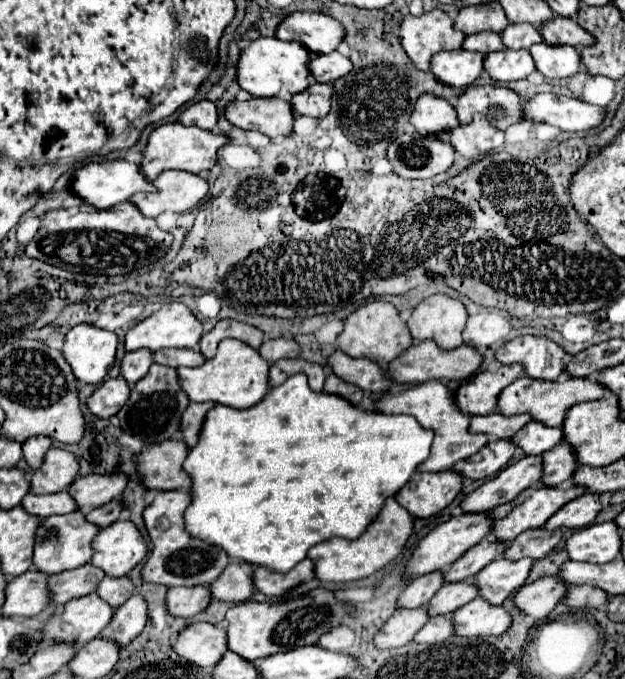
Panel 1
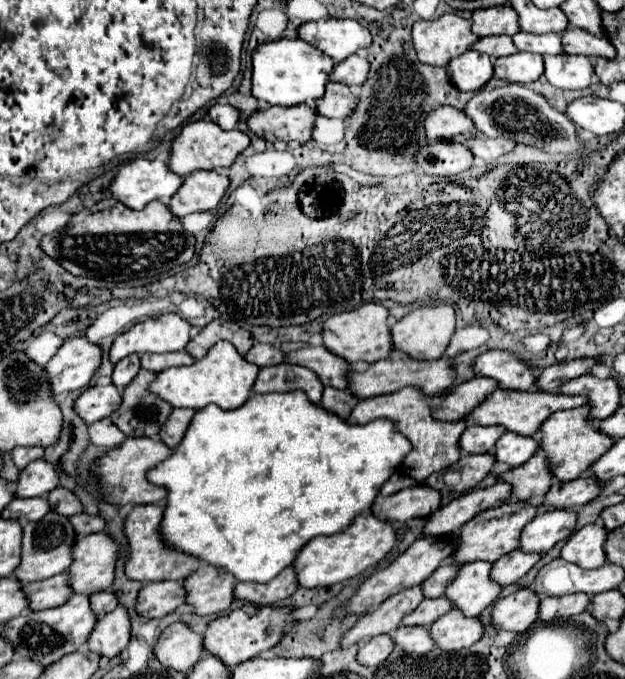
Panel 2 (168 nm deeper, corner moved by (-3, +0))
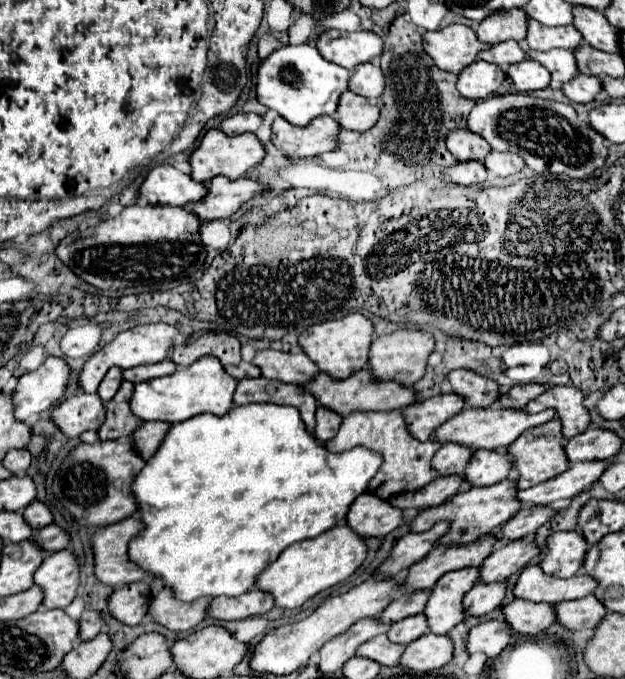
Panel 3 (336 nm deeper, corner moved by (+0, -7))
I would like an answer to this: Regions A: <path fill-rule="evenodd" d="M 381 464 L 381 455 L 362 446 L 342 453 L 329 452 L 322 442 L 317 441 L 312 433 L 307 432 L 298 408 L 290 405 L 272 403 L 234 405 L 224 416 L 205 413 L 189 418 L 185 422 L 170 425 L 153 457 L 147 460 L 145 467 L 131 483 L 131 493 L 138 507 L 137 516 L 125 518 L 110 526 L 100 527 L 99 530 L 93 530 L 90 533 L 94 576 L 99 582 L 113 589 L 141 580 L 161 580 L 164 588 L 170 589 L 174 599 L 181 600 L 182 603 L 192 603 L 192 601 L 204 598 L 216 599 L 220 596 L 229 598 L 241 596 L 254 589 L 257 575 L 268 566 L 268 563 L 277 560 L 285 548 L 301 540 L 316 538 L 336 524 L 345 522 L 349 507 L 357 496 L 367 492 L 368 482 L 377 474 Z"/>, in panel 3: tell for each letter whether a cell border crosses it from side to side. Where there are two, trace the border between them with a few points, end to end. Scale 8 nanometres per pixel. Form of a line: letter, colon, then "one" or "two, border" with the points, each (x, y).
A: two, border (137, 516), (142, 524), (142, 528), (128, 542), (127, 554), (151, 579)

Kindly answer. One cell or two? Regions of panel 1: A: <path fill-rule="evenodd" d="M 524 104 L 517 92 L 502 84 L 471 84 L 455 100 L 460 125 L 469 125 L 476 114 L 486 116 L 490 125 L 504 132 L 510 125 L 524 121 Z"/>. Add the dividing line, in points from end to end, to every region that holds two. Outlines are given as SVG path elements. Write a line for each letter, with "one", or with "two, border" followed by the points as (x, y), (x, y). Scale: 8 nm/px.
A: one

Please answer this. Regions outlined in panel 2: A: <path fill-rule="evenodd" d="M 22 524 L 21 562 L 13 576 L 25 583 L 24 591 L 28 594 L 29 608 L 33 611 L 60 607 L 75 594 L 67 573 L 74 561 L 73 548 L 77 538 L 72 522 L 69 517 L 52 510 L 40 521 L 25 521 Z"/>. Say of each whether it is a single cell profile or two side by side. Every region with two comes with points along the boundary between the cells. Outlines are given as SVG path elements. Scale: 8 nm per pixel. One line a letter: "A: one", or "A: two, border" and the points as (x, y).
A: two, border (66, 572), (60, 572), (25, 584)

